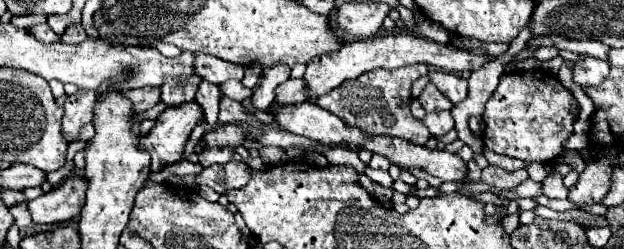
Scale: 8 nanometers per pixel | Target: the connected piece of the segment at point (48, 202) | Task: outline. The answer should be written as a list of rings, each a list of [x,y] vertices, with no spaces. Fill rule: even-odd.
[[[68,177],[52,191],[44,193],[34,201],[28,201],[26,207],[34,223],[40,223],[40,225],[62,223],[62,221],[74,219],[80,213],[84,205],[84,193],[86,193],[86,179]]]

